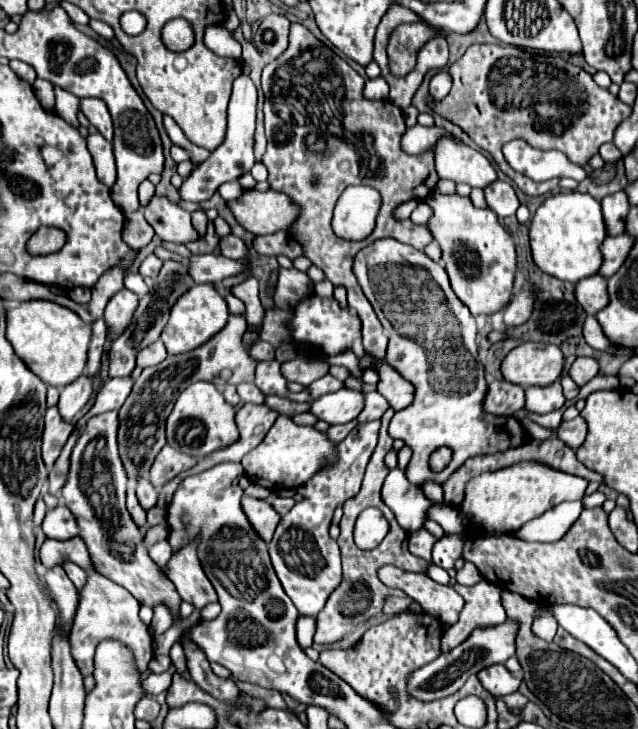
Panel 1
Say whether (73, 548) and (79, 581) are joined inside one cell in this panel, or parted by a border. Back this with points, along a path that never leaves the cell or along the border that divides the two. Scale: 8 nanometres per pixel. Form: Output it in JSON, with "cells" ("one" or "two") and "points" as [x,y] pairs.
{"cells":"two","points":[[60,565],[64,562],[76,563],[76,566],[81,567],[82,569],[84,569],[84,571],[88,571]]}

